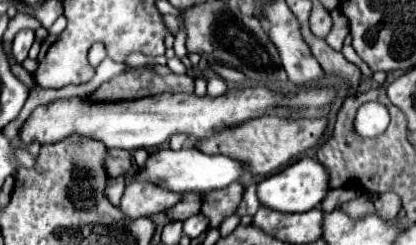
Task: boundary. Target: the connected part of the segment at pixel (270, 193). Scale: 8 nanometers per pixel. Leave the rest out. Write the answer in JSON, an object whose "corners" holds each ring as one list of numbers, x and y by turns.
{"corners":[[301,158,295,164,287,166,285,170,265,178,263,182,259,182,257,186,257,194,263,206,279,210,279,212,307,212,313,210,315,206,319,206,323,202,323,198,329,192,329,172,325,170,325,166,321,166,321,162,317,162,315,158]]}

